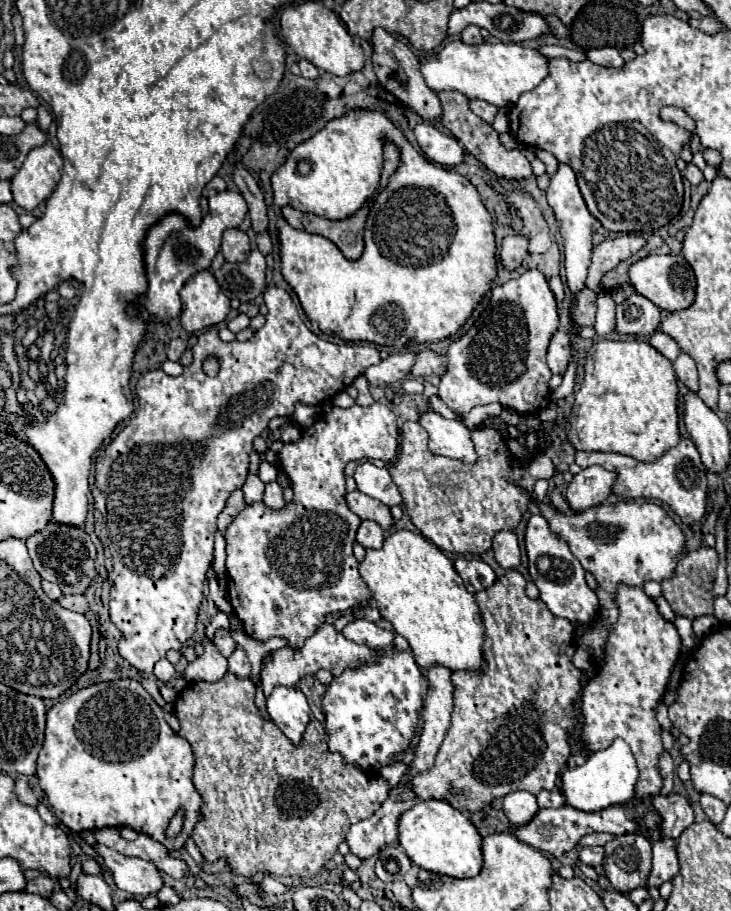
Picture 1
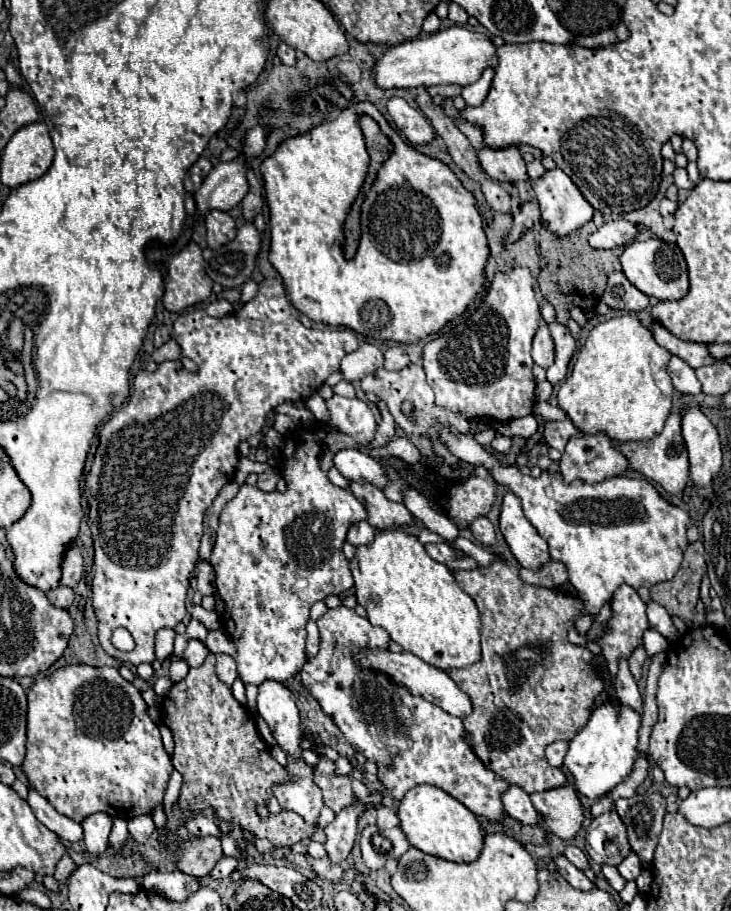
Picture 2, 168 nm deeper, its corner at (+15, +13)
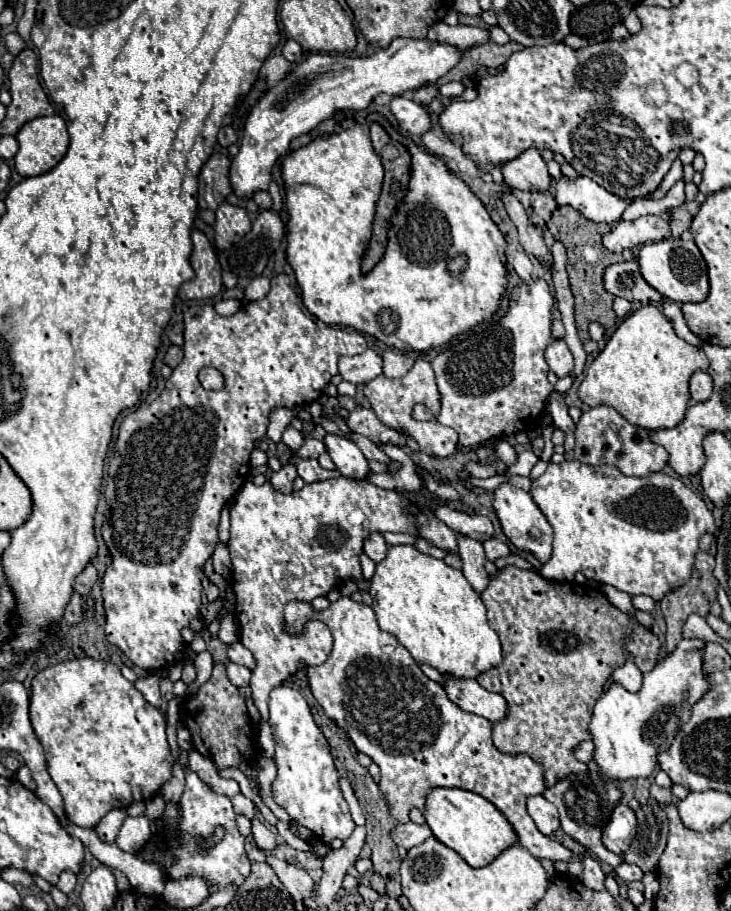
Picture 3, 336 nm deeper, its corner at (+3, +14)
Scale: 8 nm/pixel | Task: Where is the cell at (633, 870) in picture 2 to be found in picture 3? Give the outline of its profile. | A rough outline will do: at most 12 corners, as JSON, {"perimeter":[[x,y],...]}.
{"perimeter":[[629,862],[617,868],[619,882],[643,880],[645,872]]}

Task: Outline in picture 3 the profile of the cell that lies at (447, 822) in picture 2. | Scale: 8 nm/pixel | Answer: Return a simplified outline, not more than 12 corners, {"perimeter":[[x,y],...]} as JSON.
{"perimeter":[[433,788],[423,816],[469,866],[517,842],[483,796]]}

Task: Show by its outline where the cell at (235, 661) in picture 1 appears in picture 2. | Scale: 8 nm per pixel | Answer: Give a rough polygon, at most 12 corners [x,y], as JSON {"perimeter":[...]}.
{"perimeter":[[217,655],[217,677],[233,685],[237,679],[235,659]]}

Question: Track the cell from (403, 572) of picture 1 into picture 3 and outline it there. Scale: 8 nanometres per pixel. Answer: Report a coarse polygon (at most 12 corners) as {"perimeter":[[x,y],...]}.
{"perimeter":[[389,546],[369,594],[417,662],[475,678],[501,642],[463,572]]}

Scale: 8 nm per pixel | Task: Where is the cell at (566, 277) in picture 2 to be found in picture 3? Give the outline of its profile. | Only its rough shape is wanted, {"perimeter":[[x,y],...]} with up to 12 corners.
{"perimeter":[[571,206],[547,222],[567,248],[581,342],[589,322],[615,324],[615,296],[603,286],[607,266],[631,260],[601,244],[603,224]]}

